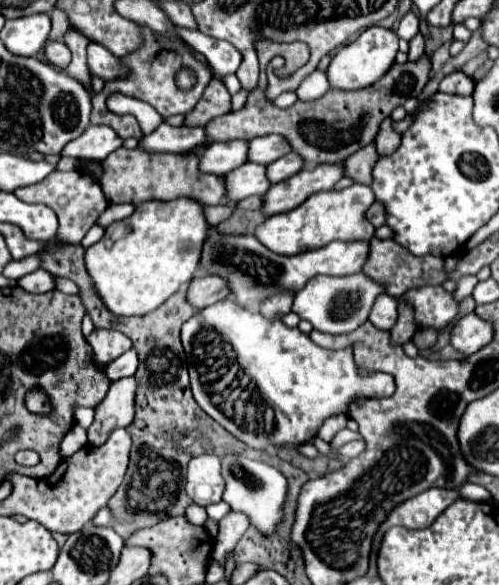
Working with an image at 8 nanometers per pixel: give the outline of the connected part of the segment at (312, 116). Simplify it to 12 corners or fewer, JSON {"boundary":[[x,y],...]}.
{"boundary":[[430,59],[278,109],[266,73],[210,141],[278,133],[306,167],[340,163],[418,97]]}

